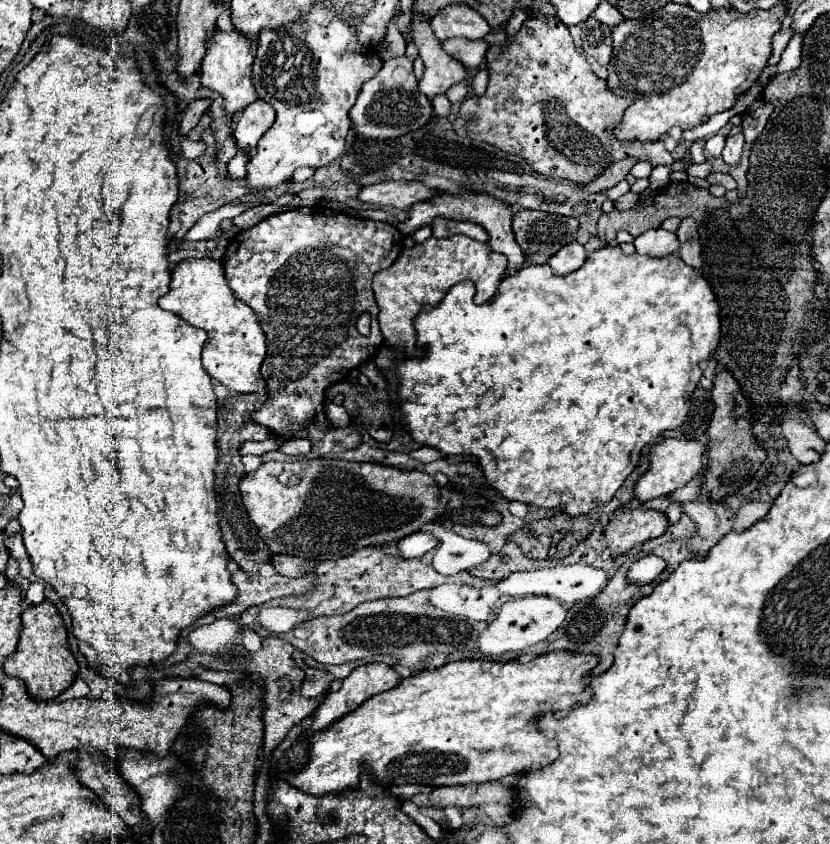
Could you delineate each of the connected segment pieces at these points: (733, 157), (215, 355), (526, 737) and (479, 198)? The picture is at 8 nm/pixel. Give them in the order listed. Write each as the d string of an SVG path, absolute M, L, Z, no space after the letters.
M737 133L737 135L729 135L727 141L725 141L725 149L723 149L723 161L727 165L737 165L739 159L741 159L741 151L743 151L743 133Z
M203 257L177 263L171 271L171 291L159 299L159 307L177 313L193 327L207 331L209 337L203 345L201 361L213 379L233 393L265 391L265 381L259 371L261 361L265 359L265 335L253 309L229 289L219 261Z
M555 651L539 655L531 661L489 661L463 659L445 663L439 669L419 671L403 679L397 687L379 693L359 705L353 713L335 721L329 729L309 739L309 761L301 771L285 773L285 781L309 795L341 793L359 785L361 765L369 765L375 783L381 787L395 785L465 785L497 781L507 775L527 773L549 765L555 759L551 739L537 727L537 719L545 713L569 709L585 701L585 679L599 663L599 655Z
M467 191L467 193L437 193L437 197L431 197L431 203L425 205L413 205L413 209L409 209L409 219L399 223L399 231L403 235L413 233L415 229L423 227L423 225L431 225L431 221L435 217L447 217L447 219L465 219L465 221L475 221L479 225L483 225L491 237L491 249L497 253L503 253L505 257L509 257L509 269L515 271L521 267L521 263L525 261L525 255L521 251L521 247L515 241L515 235L511 231L511 209L509 205L505 205L503 201L497 201L495 197L489 197L487 193L481 191Z

